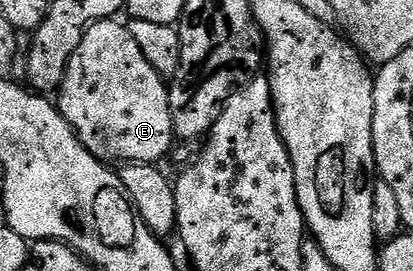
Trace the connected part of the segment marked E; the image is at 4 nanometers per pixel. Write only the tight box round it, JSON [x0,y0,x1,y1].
[58,19,174,164]

